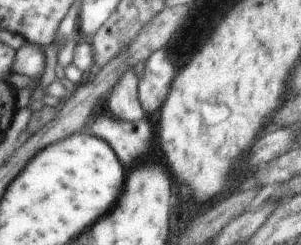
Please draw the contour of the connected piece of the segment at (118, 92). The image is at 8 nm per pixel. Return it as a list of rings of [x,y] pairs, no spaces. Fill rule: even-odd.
[[[133,69],[124,71],[118,77],[116,85],[112,87],[102,104],[109,116],[120,121],[138,121],[146,116],[138,103],[137,78]]]

